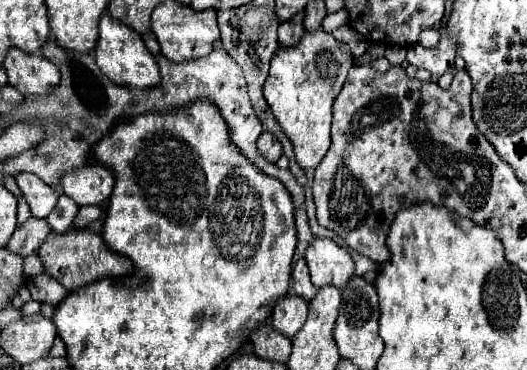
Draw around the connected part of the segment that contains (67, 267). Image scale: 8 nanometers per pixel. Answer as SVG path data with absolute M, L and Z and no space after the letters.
M72 230L66 234L50 232L50 236L46 238L46 242L42 244L38 254L44 262L46 274L50 274L54 280L58 280L62 286L66 286L70 292L78 290L86 284L92 284L96 280L102 280L102 278L126 276L134 270L134 266L128 258L110 250L106 246L106 242L102 240L102 236L96 232L90 232L90 230L76 230L76 232Z

